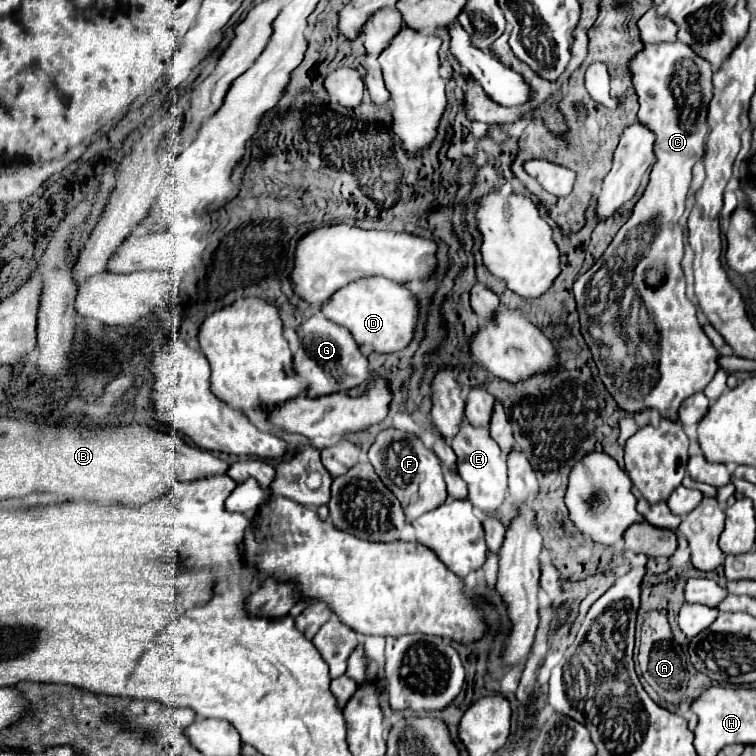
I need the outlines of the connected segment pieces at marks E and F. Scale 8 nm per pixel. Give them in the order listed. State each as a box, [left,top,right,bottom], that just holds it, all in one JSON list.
[[452,420,506,514],[368,428,446,522]]

